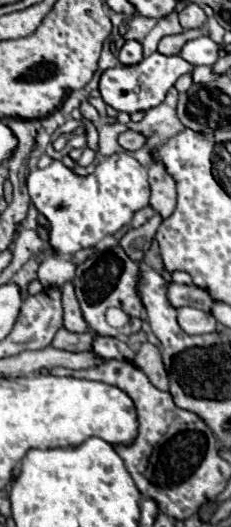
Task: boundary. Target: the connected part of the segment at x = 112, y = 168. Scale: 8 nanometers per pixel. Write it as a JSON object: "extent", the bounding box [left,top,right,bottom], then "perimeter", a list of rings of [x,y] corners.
{"extent":[26,154,150,256],"perimeter":[[[112,154],[106,160],[102,160],[96,170],[90,176],[76,176],[72,170],[68,170],[60,160],[54,160],[44,170],[32,170],[26,178],[30,200],[36,204],[36,208],[48,218],[50,222],[50,246],[58,250],[58,254],[72,256],[82,248],[90,248],[96,242],[100,242],[104,236],[116,234],[122,226],[130,224],[132,216],[148,206],[150,196],[150,184],[148,184],[148,172],[146,168],[134,160],[130,154]]]}

